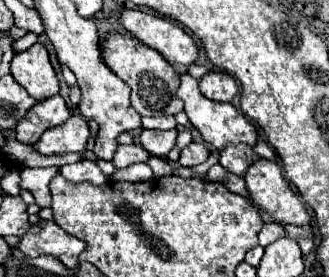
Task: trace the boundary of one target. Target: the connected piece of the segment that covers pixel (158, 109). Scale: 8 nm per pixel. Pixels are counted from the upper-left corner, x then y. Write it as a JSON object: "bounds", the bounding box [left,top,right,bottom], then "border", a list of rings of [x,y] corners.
{"bounds":[99,34,183,116],"border":[[[107,34],[99,40],[99,48],[107,68],[111,68],[111,72],[131,88],[131,106],[141,116],[173,116],[183,110],[183,102],[177,98],[179,76],[173,66],[159,56],[159,52],[139,44],[139,40],[129,34]]]}

